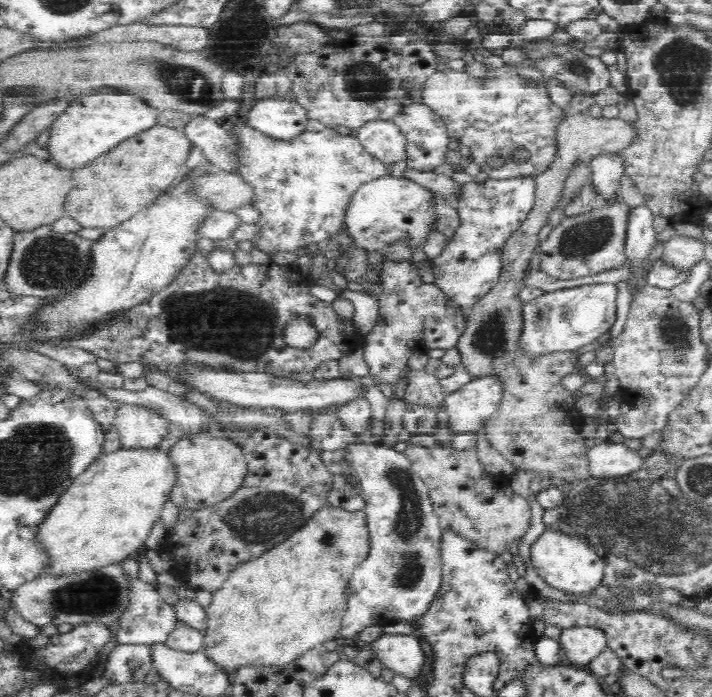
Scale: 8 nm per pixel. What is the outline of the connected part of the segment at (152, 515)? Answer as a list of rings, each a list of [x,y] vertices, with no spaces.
[[[159,447],[150,448],[134,448],[134,449],[120,449],[117,451],[112,451],[109,453],[104,452],[98,460],[95,460],[78,479],[74,480],[73,486],[65,491],[64,497],[60,500],[58,506],[55,510],[52,510],[51,516],[48,516],[46,522],[44,522],[43,527],[40,528],[39,539],[46,545],[48,551],[51,552],[52,560],[55,564],[52,564],[52,571],[50,574],[65,575],[70,573],[75,573],[78,571],[102,568],[102,566],[108,566],[112,563],[121,563],[122,560],[127,557],[139,554],[139,552],[145,548],[144,542],[148,540],[150,532],[154,530],[154,526],[160,522],[160,514],[164,510],[164,506],[172,499],[172,491],[175,490],[179,483],[178,476],[178,466],[176,466],[175,461],[172,460],[170,452],[166,450],[161,450]]]

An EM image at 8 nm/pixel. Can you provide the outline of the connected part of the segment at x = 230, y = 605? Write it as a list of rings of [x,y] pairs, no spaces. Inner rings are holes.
[[[329,506],[286,542],[264,552],[256,560],[240,564],[224,584],[212,592],[211,602],[204,608],[205,635],[200,651],[228,674],[246,667],[280,668],[298,660],[308,650],[321,647],[323,642],[335,640],[352,594],[352,574],[358,564],[366,560],[371,549],[365,518],[364,512],[348,514]]]

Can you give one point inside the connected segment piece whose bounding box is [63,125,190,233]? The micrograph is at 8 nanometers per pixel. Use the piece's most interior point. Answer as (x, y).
(131, 177)

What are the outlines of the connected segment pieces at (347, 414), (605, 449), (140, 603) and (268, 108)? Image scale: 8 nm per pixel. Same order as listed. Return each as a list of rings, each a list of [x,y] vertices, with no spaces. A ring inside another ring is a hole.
[[[365,399],[346,404],[335,412],[348,435],[362,437],[365,433],[369,433],[373,409]]]
[[[593,442],[589,444],[588,474],[592,479],[619,479],[640,472],[647,462],[637,451],[630,450],[624,444]]]
[[[137,574],[128,577],[128,604],[119,616],[119,630],[116,632],[116,645],[142,644],[150,645],[153,642],[165,642],[167,636],[174,630],[178,618],[175,615],[173,605],[167,604],[158,593],[156,584],[144,582]]]
[[[290,98],[257,100],[247,116],[247,126],[254,132],[278,142],[294,142],[306,132],[306,109]]]

